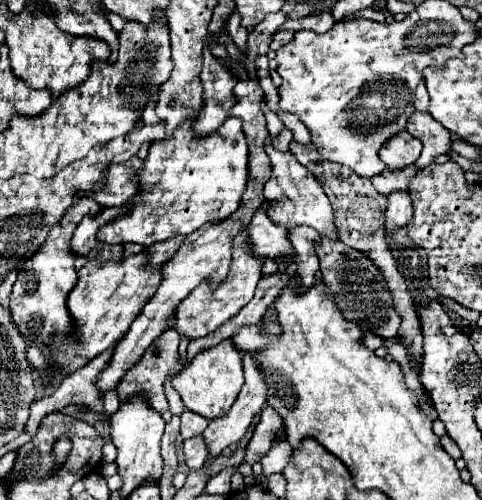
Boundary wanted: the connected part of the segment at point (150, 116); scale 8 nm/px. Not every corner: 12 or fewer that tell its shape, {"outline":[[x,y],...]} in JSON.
{"outline":[[150,98],[142,120],[145,124],[160,122],[155,111],[157,100]]}

